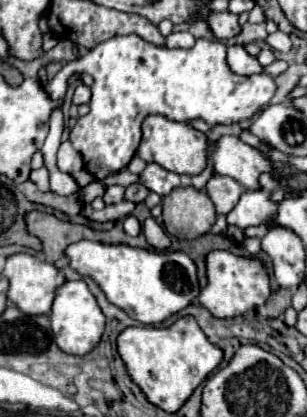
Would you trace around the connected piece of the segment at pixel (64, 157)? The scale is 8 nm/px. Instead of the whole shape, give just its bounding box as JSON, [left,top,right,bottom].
[58,141,84,175]

